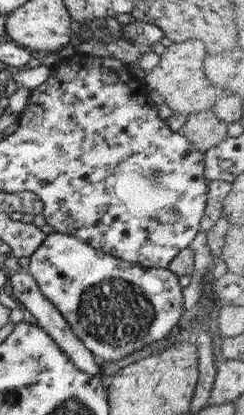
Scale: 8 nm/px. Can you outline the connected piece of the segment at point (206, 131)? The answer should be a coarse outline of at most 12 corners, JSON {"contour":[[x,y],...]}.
{"contour":[[211,109],[186,116],[178,134],[205,152],[227,137]]}

